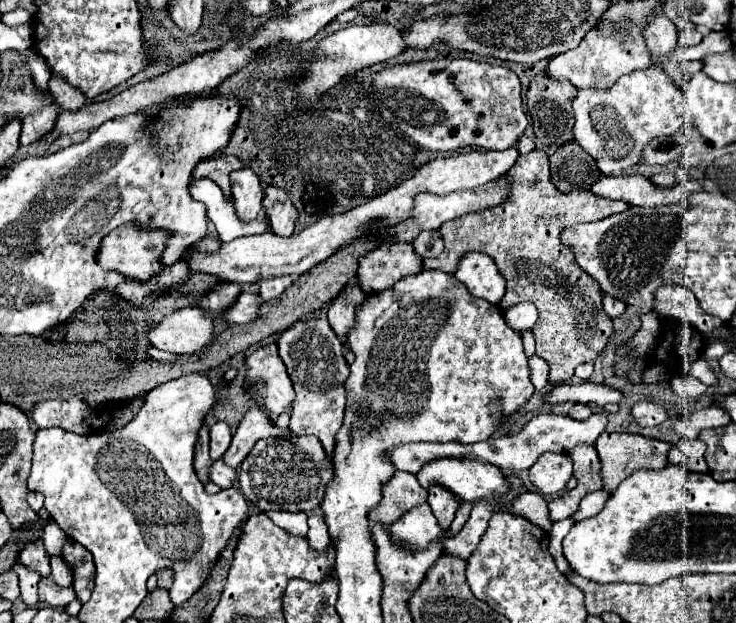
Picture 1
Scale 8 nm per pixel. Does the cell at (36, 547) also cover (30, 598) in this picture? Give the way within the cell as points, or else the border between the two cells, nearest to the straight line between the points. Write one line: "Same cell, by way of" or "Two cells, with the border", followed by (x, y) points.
Two cells, with the border (17, 562), (21, 566), (37, 572), (39, 576), (42, 576), (42, 579)

